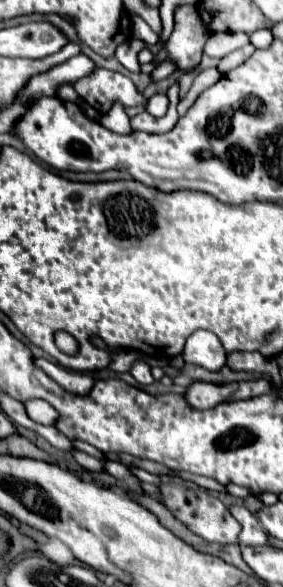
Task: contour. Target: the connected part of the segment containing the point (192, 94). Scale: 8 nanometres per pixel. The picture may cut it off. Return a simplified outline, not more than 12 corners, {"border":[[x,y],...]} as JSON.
{"border":[[216,68],[198,72],[190,92],[178,102],[178,114],[184,116],[208,86],[221,77]]}

